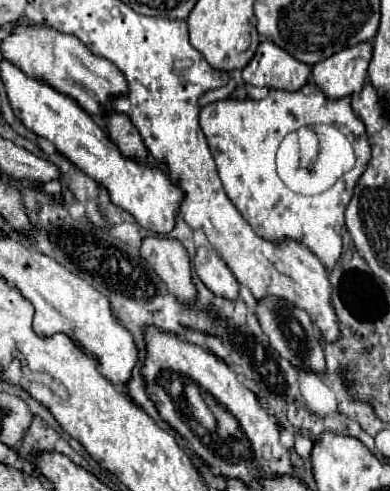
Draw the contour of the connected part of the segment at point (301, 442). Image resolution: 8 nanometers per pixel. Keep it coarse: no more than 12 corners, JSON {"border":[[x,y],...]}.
{"border":[[302,434],[294,436],[294,450],[298,456],[308,458],[312,440]]}

